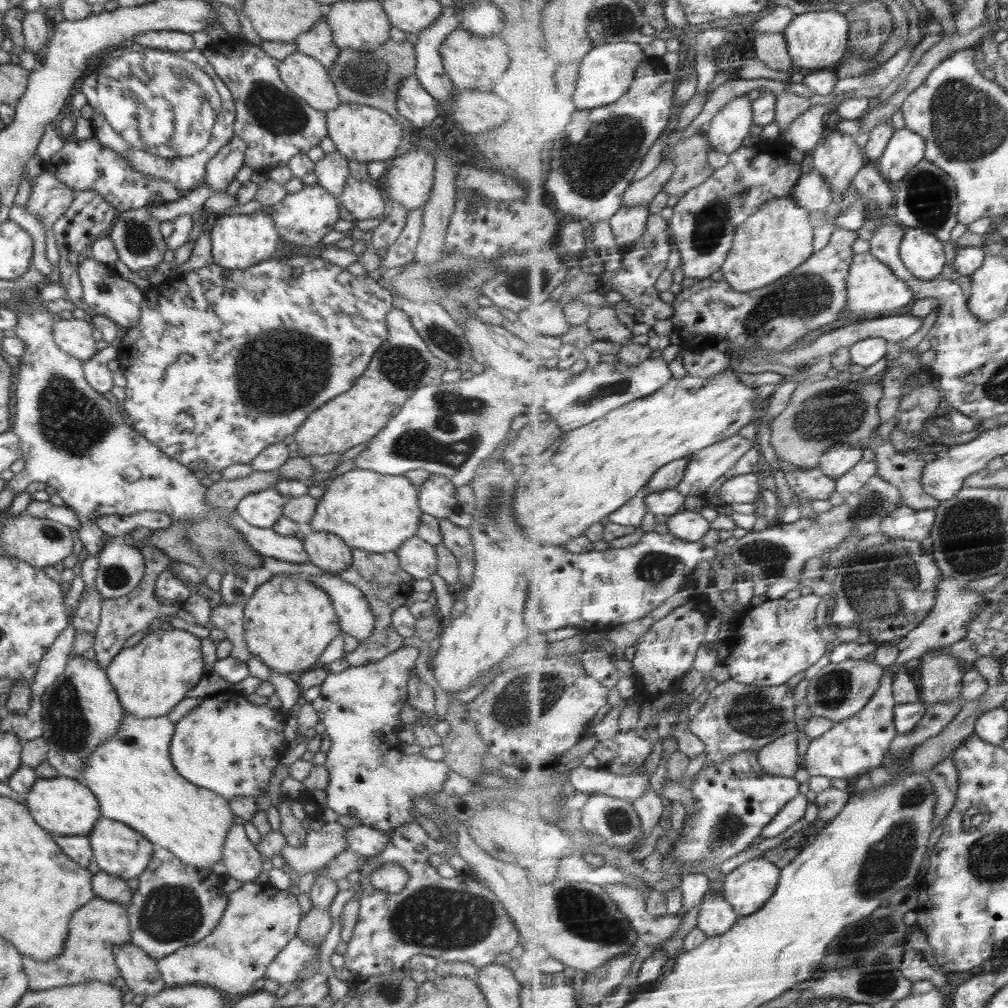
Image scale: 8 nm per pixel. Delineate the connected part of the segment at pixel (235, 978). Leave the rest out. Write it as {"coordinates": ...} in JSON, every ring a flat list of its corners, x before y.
{"coordinates":[[244,883,228,896,228,905,216,928,199,942,158,959,163,981,170,986,210,986,225,996,240,996,254,991,254,982,265,978,272,960,296,937,302,910,294,889,278,890,269,883]]}

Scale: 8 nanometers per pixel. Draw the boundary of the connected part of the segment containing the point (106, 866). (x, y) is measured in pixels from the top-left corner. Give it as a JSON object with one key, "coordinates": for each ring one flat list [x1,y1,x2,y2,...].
{"coordinates":[[101,816,88,836,93,860,98,863,98,868,110,876,124,880,140,877,153,857,153,844,144,838,143,834,136,832,127,823,118,822,111,818]]}

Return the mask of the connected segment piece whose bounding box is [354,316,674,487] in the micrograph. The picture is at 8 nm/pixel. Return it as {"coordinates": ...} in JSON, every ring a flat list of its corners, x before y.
{"coordinates":[[476,316,468,317,460,327,464,331,465,339,471,346,474,360,485,366,484,371,480,374,474,373,472,378,460,379,456,382,450,383,442,381,437,385,426,385,418,388,418,390,414,392,414,395,408,398,404,406,401,407,398,415,392,417,392,421,388,422,388,424,384,426,384,429,380,430,380,432,376,434,376,437,368,444,368,448,360,452,358,456,354,458,355,469,367,469,374,471,377,474,388,475,404,475,409,471,421,469,427,471,431,475,441,475,448,478,448,481,450,481,450,483,452,483,455,487,462,486,464,484,469,484,472,480,474,480,474,478,476,478,477,470,480,464,486,462,486,459,490,457,490,454,498,450,498,448,502,447,507,442,507,440,514,434,514,430,518,426,519,422,523,419,528,417,551,417,559,423,559,426,562,428,564,433,568,433,570,430,574,431,583,428,584,426,588,426,592,424,592,422,596,422,597,420,600,420,600,418,608,416,612,410,618,410,622,408,622,406,626,406,626,404,630,404,630,402,638,400,638,398,644,398,644,396,655,394,665,384,668,384,668,382,674,378,674,374,672,374,672,370,670,370,670,363,664,358,664,356,661,355,661,353,650,357,648,360,642,361,642,364,639,364,638,366,626,364,622,360,613,363,600,362,599,365,596,365,595,367,587,367,587,369,579,375,573,375,569,372,569,369,566,366,566,360,556,363,547,363,544,361,543,356,546,350,542,348,542,346,540,346,540,348,528,346,527,334,524,334,513,324,495,325,483,323]]}

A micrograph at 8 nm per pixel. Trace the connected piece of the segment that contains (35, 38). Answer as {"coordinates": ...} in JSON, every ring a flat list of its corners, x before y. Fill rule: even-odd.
{"coordinates":[[43,9,38,11,26,11,22,20,23,34,28,52,34,54,39,61,43,54,45,44,50,40,49,14]]}

